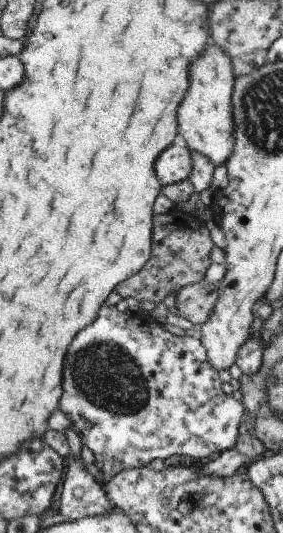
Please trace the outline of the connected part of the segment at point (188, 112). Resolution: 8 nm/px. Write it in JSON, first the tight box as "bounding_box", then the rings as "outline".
{"bounding_box":[176,43,234,165],"outline":[[[209,43],[204,51],[190,63],[190,77],[186,93],[182,95],[180,105],[176,107],[177,133],[182,135],[187,148],[191,151],[198,151],[214,165],[224,165],[230,157],[234,139],[232,139],[232,87],[234,75],[231,70],[229,57],[216,46]]]}

